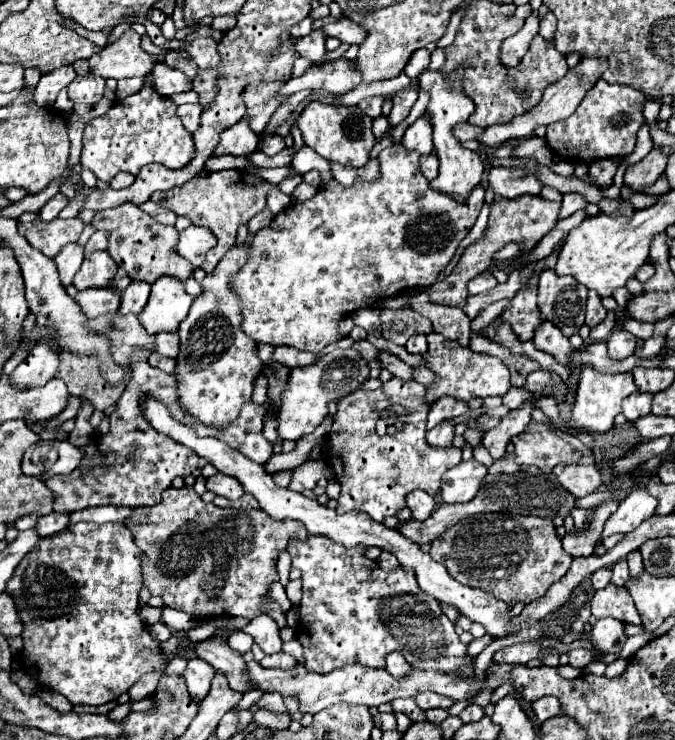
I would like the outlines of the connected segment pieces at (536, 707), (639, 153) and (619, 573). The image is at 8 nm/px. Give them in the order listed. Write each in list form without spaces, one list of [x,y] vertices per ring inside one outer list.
[[[546,696],[546,698],[540,698],[540,700],[532,702],[532,710],[534,710],[538,722],[544,722],[544,720],[560,714],[560,702],[552,696]]]
[[[645,124],[637,133],[637,141],[632,154],[622,159],[622,164],[618,166],[615,175],[624,175],[626,168],[630,165],[639,162],[644,158],[653,148],[654,144],[649,133],[649,126]]]
[[[620,560],[620,562],[616,562],[614,566],[612,566],[612,572],[614,572],[614,576],[612,576],[612,584],[616,584],[616,586],[624,586],[626,584],[626,580],[628,580],[628,564],[626,564],[626,560]]]

